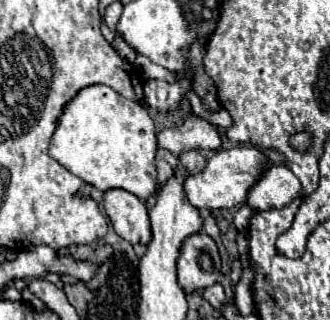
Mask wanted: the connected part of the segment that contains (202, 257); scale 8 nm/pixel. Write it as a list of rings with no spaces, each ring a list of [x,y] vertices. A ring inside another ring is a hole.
[[[206,233],[186,237],[178,255],[178,283],[186,293],[210,287],[220,277],[220,255],[216,243]]]

